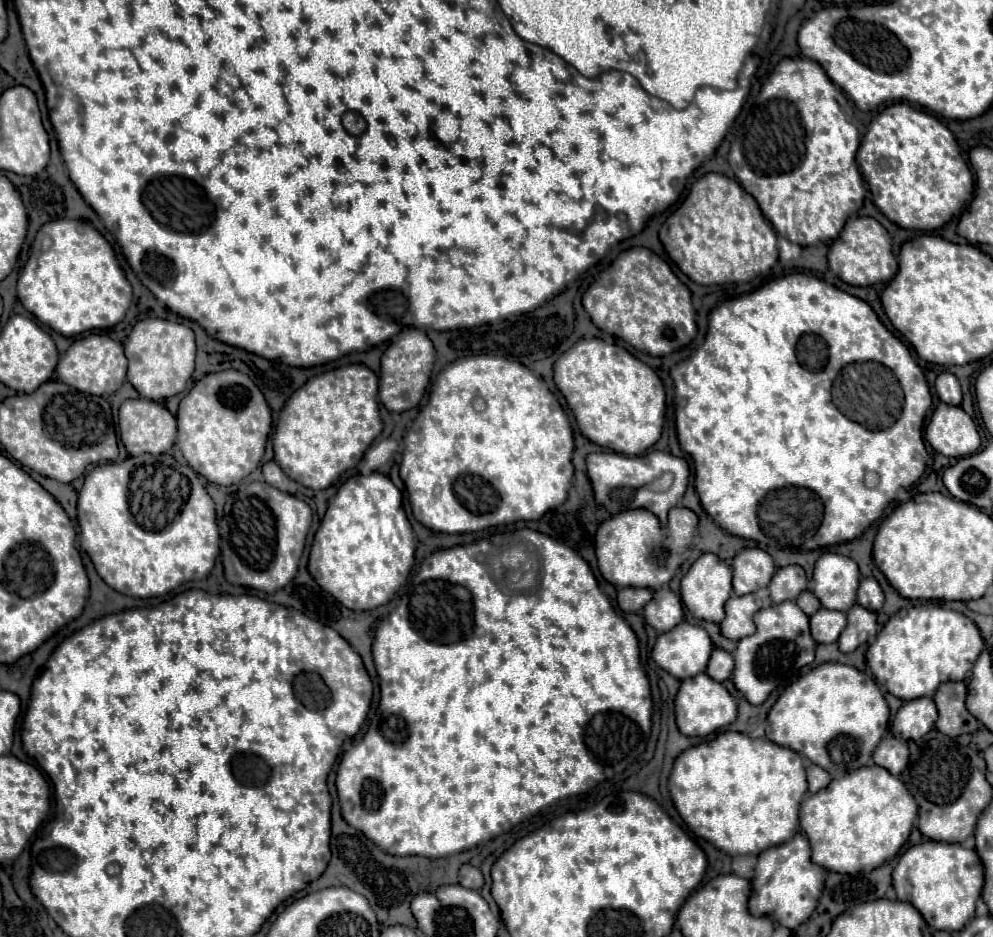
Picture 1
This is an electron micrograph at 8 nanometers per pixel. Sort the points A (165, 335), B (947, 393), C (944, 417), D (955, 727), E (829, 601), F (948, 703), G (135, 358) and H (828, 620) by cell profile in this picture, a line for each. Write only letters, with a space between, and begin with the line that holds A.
A G
B
C
D F
E
H

